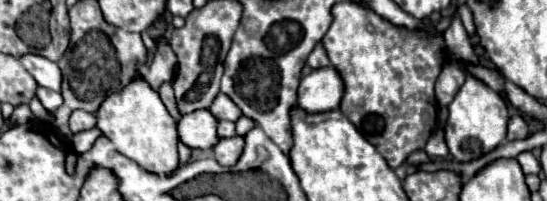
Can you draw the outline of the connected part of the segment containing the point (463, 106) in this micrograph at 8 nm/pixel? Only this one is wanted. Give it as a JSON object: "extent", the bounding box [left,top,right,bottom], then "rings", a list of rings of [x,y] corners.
{"extent":[446,75,508,161],"rings":[[[466,75],[464,85],[458,89],[454,101],[448,105],[448,121],[446,121],[446,145],[450,149],[450,155],[456,161],[472,161],[480,155],[492,151],[498,147],[506,137],[506,125],[508,125],[508,105],[504,97],[472,75]]]}

